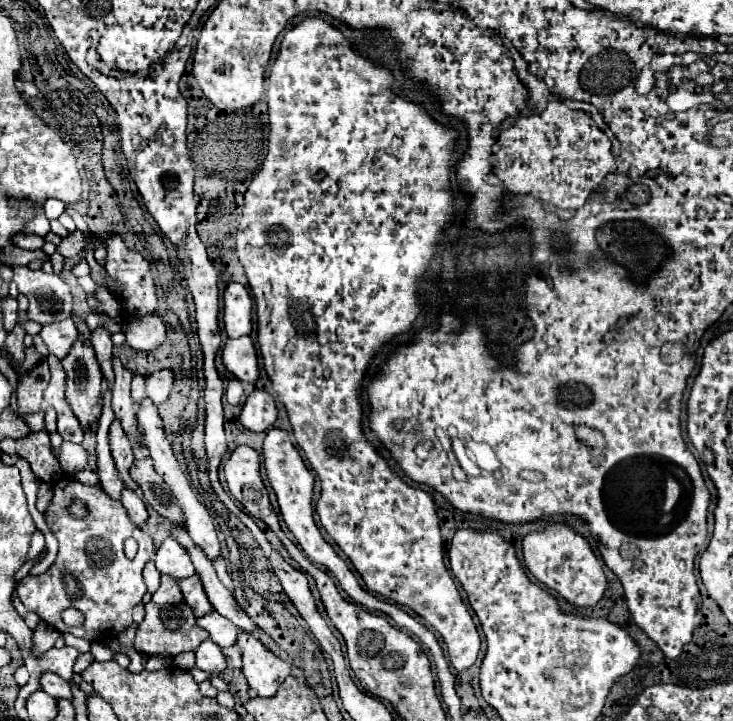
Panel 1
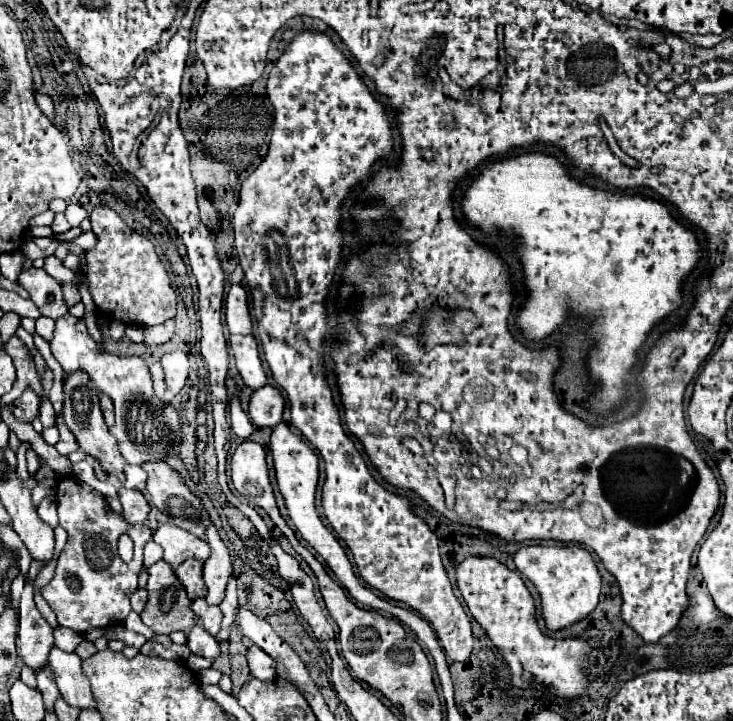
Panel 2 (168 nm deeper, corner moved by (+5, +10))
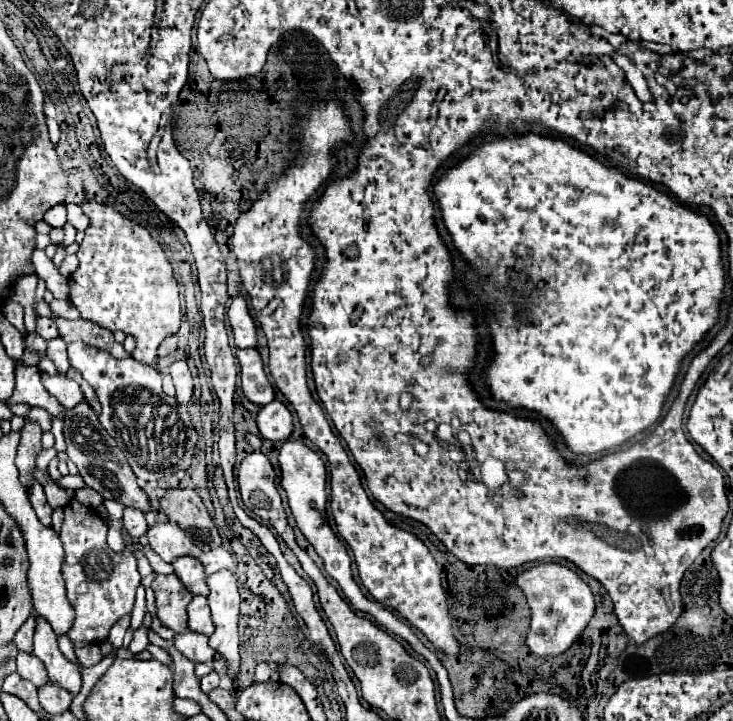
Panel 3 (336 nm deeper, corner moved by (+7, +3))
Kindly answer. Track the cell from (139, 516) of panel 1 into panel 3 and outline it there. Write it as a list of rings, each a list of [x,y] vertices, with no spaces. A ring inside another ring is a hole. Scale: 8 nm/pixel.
[[[125,507],[123,523],[125,523],[127,533],[133,535],[135,539],[139,539],[141,535],[145,535],[147,529],[149,529],[149,525],[147,525],[147,521],[145,521],[145,513],[141,513],[139,509],[129,509],[129,507]]]

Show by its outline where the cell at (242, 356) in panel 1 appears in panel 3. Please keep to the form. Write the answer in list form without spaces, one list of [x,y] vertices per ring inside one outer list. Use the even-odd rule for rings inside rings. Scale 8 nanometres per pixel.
[[[237,349],[237,359],[241,363],[241,389],[245,397],[257,405],[267,405],[269,401],[273,401],[275,391],[265,375],[259,351]]]

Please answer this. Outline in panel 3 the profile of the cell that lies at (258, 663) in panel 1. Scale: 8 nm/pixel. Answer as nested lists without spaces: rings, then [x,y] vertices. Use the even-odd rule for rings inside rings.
[[[259,663],[255,671],[255,681],[277,681],[277,669],[269,663]]]

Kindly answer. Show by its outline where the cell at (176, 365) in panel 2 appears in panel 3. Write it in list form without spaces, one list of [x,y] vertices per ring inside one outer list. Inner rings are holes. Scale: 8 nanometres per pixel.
[[[175,361],[169,367],[169,373],[173,377],[173,383],[177,387],[177,401],[179,403],[189,403],[191,395],[193,395],[193,377],[191,371],[187,367],[185,361]]]

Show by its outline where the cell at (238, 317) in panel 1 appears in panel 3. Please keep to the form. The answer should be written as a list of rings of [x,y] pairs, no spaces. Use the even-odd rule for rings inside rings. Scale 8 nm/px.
[[[237,297],[231,303],[227,315],[229,315],[231,329],[233,329],[235,345],[239,349],[251,349],[251,347],[255,347],[257,345],[257,327],[255,327],[255,321],[251,319],[251,315],[249,315],[245,299]]]

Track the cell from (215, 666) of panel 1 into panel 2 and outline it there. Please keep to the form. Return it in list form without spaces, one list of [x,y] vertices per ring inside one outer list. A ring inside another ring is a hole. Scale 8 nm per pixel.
[[[195,626],[195,628],[189,632],[189,636],[187,636],[187,646],[189,646],[189,650],[191,650],[193,654],[203,656],[203,658],[211,658],[211,660],[215,660],[215,658],[221,654],[219,642],[217,642],[211,634],[207,634],[201,626]]]

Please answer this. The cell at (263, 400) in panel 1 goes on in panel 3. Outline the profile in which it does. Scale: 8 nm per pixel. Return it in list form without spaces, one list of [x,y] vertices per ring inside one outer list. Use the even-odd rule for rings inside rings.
[[[273,401],[265,405],[257,415],[259,431],[269,441],[287,441],[293,433],[293,415],[291,411],[281,403]]]

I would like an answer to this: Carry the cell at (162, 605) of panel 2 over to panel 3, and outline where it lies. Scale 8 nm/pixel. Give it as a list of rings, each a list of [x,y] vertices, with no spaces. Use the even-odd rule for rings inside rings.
[[[157,575],[151,583],[157,597],[157,615],[161,623],[175,633],[187,629],[187,603],[193,595],[181,585],[177,575]]]

